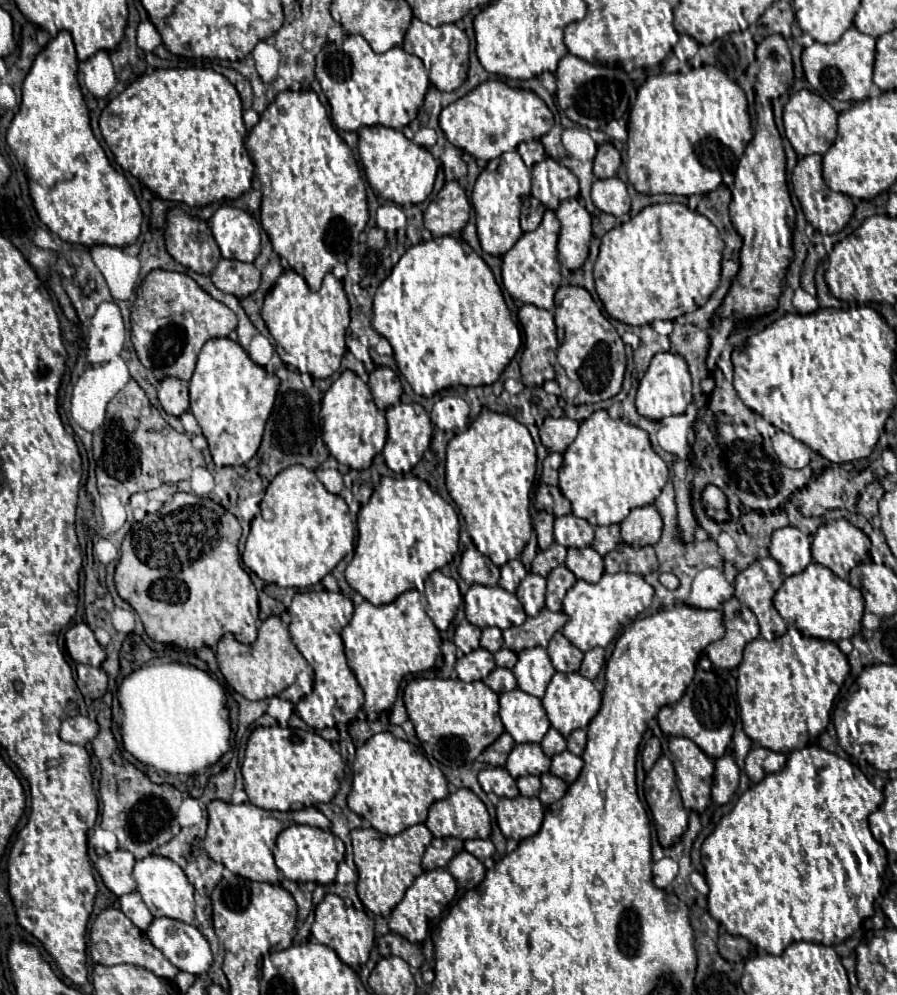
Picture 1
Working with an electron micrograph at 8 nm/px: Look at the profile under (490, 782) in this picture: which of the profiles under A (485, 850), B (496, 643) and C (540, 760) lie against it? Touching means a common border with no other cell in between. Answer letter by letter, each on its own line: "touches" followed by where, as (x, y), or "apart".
A: apart
B: apart
C: touches (510, 773)

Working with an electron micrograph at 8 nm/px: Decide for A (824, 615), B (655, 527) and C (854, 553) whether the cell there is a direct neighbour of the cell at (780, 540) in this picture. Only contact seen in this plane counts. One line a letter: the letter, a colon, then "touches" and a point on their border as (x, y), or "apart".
A: touches (800, 571)
B: apart
C: touches (810, 549)

